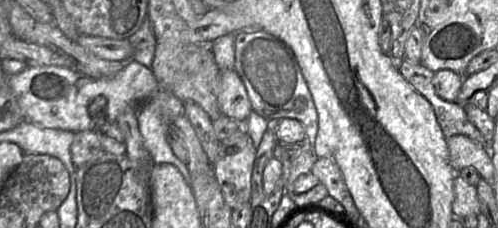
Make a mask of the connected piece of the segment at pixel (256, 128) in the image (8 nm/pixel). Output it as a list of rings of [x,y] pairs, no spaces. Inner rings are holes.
[[[239,31],[218,37],[209,45],[219,70],[235,69],[246,87],[253,111],[244,129],[256,148],[265,132],[272,128],[271,122],[284,118],[300,121],[305,128],[307,144],[314,146],[318,133],[317,109],[297,58],[284,41],[265,31]],[[298,98],[305,100],[303,109],[296,108]]]

